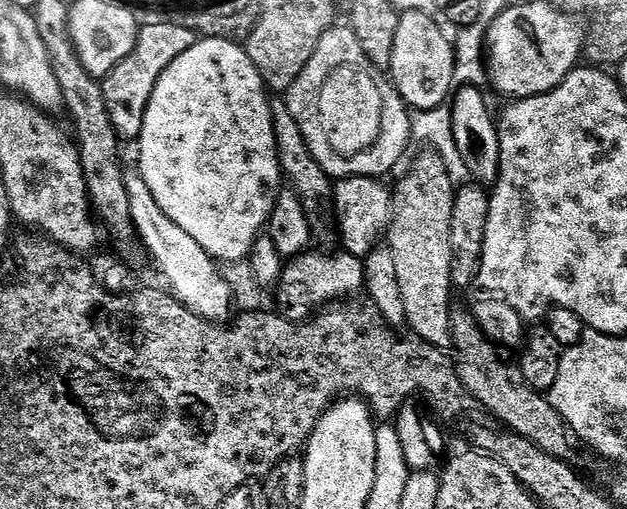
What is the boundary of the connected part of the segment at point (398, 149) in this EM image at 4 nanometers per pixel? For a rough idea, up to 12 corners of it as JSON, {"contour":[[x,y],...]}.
{"contour":[[334,25],[287,93],[334,180],[385,177],[410,108]]}

